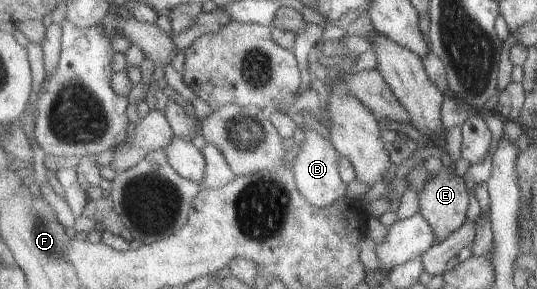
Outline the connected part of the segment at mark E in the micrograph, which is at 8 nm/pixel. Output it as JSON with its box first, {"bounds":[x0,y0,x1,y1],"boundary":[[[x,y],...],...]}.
{"bounds":[418,170,471,242],"boundary":[[[445,170],[434,173],[418,195],[419,212],[431,223],[441,242],[467,223],[471,189],[465,179]]]}

